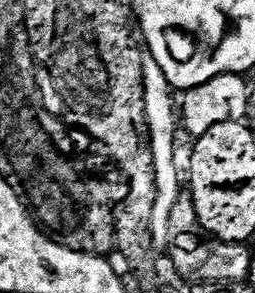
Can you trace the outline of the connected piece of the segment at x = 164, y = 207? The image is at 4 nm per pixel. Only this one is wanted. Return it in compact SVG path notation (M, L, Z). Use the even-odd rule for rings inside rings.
M146 56L142 60L142 80L144 82L144 104L146 105L146 125L150 135L150 147L154 157L154 172L158 176L158 195L154 200L154 211L150 221L150 233L158 244L165 244L168 240L168 216L172 212L172 204L180 196L178 190L178 166L174 163L174 129L179 129L180 118L176 113L176 98L172 87L160 72L160 64Z

